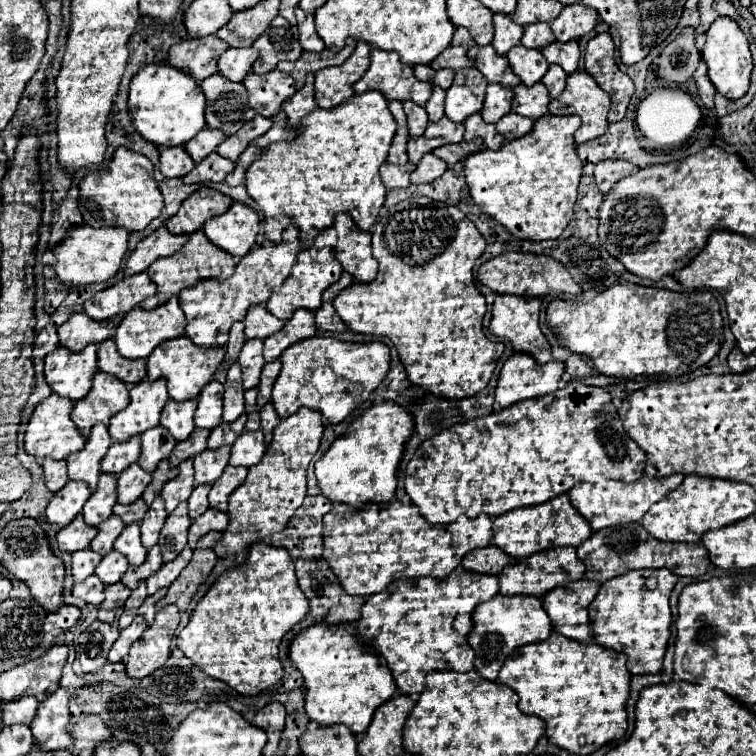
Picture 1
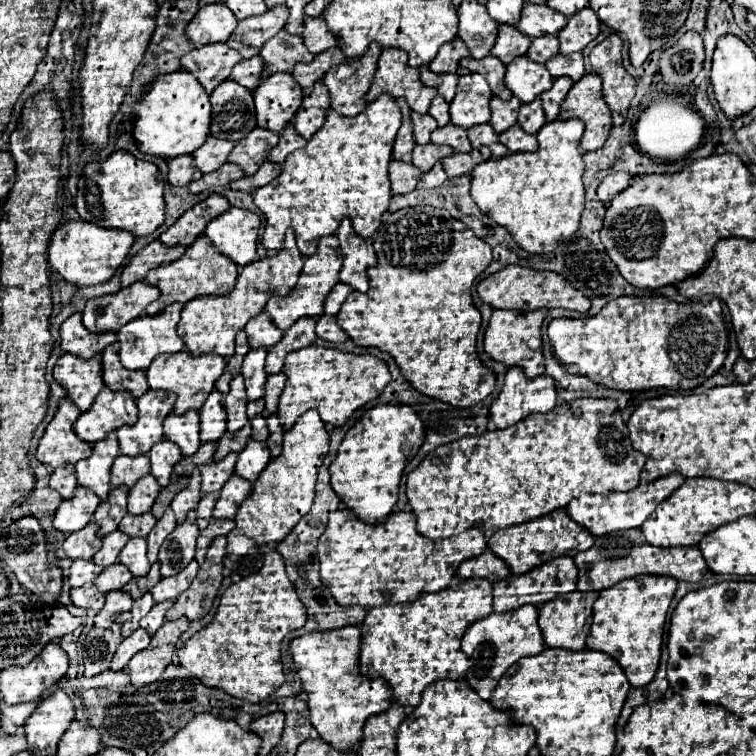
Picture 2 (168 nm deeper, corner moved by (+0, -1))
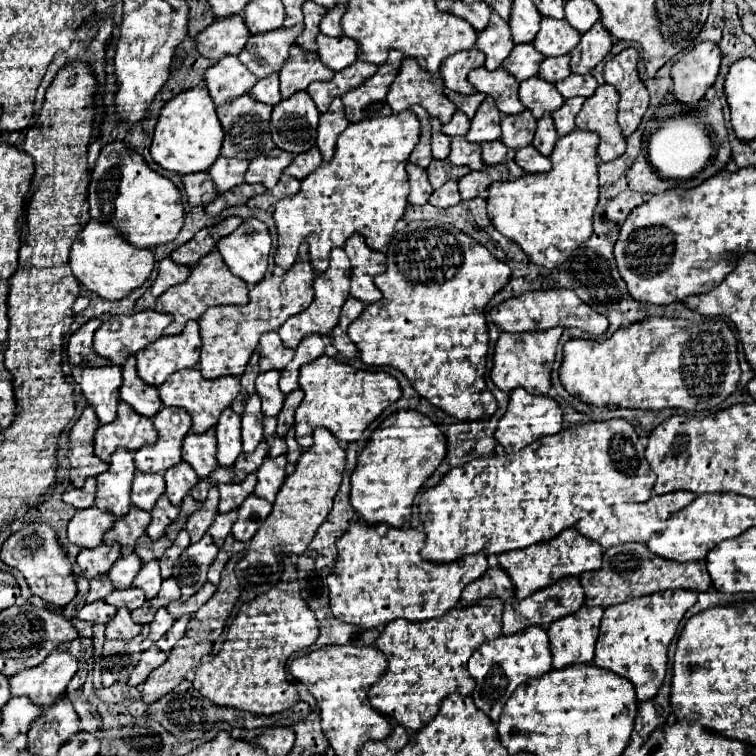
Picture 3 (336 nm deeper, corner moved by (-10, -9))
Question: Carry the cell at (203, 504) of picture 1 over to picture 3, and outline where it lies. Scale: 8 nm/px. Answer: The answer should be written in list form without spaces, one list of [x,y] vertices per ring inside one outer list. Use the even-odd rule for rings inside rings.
[[[228,511],[228,513],[224,513],[224,515],[216,515],[216,519],[214,519],[214,523],[212,523],[212,527],[208,529],[208,533],[214,537],[214,543],[220,547],[222,543],[224,543],[224,539],[226,539],[226,535],[230,533],[230,527],[232,527],[232,523],[236,521],[236,511]]]

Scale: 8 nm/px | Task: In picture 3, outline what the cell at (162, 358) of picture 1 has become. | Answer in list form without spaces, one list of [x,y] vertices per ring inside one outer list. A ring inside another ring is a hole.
[[[184,369],[176,371],[176,375],[162,383],[158,393],[166,407],[184,407],[190,413],[192,433],[204,433],[216,425],[218,415],[236,399],[240,393],[240,381],[234,375],[224,375],[224,379],[204,379],[198,369]]]

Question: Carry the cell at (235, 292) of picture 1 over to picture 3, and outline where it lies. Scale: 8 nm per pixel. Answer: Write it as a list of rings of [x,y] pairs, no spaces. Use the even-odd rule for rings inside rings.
[[[296,261],[284,275],[270,275],[254,285],[250,293],[250,307],[220,305],[210,307],[200,317],[202,351],[198,369],[206,379],[224,375],[242,375],[258,339],[266,331],[276,331],[288,317],[304,311],[314,299],[314,269],[308,261]]]

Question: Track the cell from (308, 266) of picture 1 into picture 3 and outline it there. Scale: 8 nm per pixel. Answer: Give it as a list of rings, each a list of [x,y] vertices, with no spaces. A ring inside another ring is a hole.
[[[342,247],[332,249],[332,253],[330,253],[330,267],[314,279],[314,291],[316,291],[316,297],[314,297],[314,301],[310,303],[310,307],[304,309],[304,311],[300,311],[298,315],[290,317],[290,319],[278,329],[278,333],[280,333],[280,337],[282,337],[282,343],[284,343],[286,347],[296,349],[298,343],[300,343],[300,339],[306,337],[308,333],[328,335],[328,333],[334,329],[334,325],[338,323],[340,307],[344,305],[344,301],[346,301],[348,295],[350,295],[350,261],[348,261],[348,257],[346,257],[346,253],[344,253]]]

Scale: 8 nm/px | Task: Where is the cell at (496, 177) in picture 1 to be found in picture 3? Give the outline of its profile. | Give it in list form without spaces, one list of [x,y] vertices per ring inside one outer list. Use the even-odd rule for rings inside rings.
[[[574,129],[556,141],[550,155],[552,169],[548,173],[526,173],[518,179],[496,181],[488,187],[488,217],[492,225],[508,239],[518,243],[530,261],[538,265],[558,266],[570,257],[570,253],[592,237],[592,213],[598,203],[598,135],[592,131]]]

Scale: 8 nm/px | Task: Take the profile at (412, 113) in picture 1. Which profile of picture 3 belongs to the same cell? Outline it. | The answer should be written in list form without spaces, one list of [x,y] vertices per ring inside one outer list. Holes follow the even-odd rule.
[[[432,119],[432,157],[434,159],[446,159],[450,153],[450,139],[442,133],[442,123],[438,119]]]

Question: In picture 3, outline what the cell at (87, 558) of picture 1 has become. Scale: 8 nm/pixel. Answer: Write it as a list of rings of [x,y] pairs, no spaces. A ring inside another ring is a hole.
[[[100,575],[96,579],[90,581],[90,591],[88,591],[88,597],[86,597],[86,603],[92,603],[92,601],[98,601],[98,599],[104,599],[108,593],[114,591],[114,585],[112,581],[106,577],[106,575]]]

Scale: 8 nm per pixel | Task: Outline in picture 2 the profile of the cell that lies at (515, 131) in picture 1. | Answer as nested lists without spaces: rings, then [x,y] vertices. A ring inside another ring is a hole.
[[[514,125],[512,131],[504,131],[500,135],[500,143],[506,145],[512,153],[528,153],[528,151],[538,151],[538,141],[536,135],[526,135],[522,127]]]

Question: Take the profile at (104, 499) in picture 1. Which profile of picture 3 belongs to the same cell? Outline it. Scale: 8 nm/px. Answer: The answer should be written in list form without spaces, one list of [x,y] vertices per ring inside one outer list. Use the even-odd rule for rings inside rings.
[[[130,507],[130,511],[126,515],[122,515],[120,519],[116,519],[114,525],[106,531],[104,541],[106,543],[120,543],[122,555],[126,557],[134,551],[134,545],[136,545],[138,537],[146,531],[148,523],[150,523],[148,511],[140,511],[138,507]]]

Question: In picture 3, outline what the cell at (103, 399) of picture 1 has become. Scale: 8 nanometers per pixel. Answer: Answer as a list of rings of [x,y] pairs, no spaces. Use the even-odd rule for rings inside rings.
[[[120,401],[116,421],[100,425],[96,429],[94,451],[98,459],[108,463],[112,451],[116,451],[118,447],[136,451],[154,441],[156,441],[156,429],[152,425],[152,419],[138,415],[132,407],[128,407],[128,403]]]

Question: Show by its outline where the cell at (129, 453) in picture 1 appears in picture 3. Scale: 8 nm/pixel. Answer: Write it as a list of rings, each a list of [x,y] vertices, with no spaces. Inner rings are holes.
[[[136,471],[132,481],[132,495],[130,495],[132,505],[150,511],[162,493],[164,493],[162,475],[144,475],[142,471]]]

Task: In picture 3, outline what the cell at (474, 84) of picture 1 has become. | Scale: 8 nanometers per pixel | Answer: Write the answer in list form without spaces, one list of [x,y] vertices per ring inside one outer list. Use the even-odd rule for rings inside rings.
[[[490,95],[480,103],[476,115],[472,117],[466,139],[472,143],[500,139],[500,111],[496,111],[496,103],[492,103]]]

